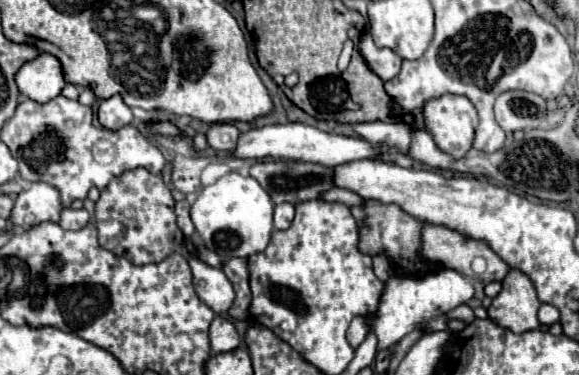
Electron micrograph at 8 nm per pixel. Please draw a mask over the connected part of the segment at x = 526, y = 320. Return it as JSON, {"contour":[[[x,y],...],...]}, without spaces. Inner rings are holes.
{"contour":[[[511,269],[503,279],[501,293],[489,307],[489,317],[495,319],[501,327],[507,327],[515,333],[525,333],[541,327],[537,319],[539,305],[541,301],[537,299],[531,279],[523,271]]]}

